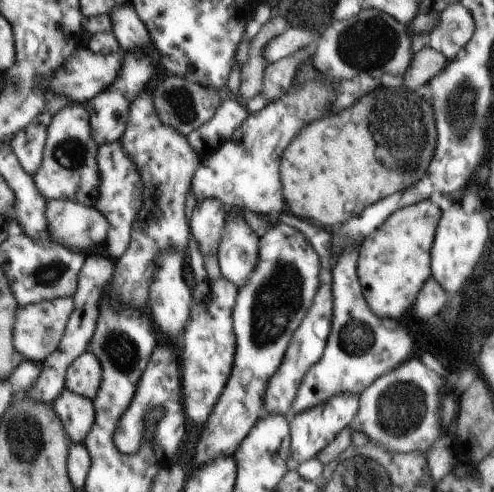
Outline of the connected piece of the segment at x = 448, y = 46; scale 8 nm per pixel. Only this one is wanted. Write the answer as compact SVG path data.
M460 1L448 4L428 34L428 45L443 52L449 62L462 54L474 31L472 13Z

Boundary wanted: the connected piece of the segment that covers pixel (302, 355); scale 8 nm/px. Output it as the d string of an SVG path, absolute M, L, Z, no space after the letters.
M321 268L319 270L319 283L320 286L314 295L312 304L298 328L293 332L281 365L278 367L276 374L273 374L269 380L263 396L265 414L274 413L289 417L293 400L304 375L313 364L320 360L325 349L331 331L333 315L332 273L330 269Z

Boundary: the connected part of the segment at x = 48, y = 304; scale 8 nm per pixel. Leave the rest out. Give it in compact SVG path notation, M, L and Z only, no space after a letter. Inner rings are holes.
M73 297L18 306L13 328L13 347L28 361L43 361L58 348L74 307Z

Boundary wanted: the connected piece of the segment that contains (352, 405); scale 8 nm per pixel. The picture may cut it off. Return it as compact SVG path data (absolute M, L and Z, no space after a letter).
M344 393L331 398L326 403L318 403L311 409L289 417L291 456L295 462L300 464L310 458L317 458L320 451L324 450L342 429L348 427L357 418L358 409L359 396Z

